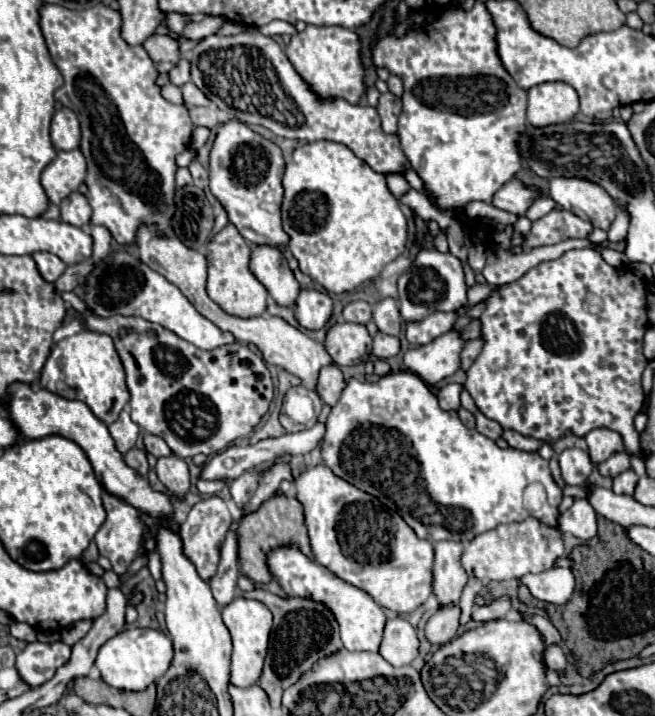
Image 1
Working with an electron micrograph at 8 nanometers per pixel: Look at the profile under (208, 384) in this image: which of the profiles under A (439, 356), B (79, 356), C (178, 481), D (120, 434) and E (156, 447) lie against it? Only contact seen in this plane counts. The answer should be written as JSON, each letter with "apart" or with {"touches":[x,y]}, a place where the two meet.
{"A":"apart","B":{"touches":[119,359]},"C":{"touches":[178,455]},"D":{"touches":[134,421]},"E":{"touches":[162,438]}}

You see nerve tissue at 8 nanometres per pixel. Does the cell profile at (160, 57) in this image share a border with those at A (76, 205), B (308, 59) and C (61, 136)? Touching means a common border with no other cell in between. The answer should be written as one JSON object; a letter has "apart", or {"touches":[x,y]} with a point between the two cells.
{"A":"apart","B":"apart","C":"apart"}

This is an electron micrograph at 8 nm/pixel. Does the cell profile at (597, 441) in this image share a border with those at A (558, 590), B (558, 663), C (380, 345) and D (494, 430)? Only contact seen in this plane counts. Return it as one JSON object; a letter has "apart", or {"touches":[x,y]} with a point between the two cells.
{"A":"apart","B":"apart","C":"apart","D":"apart"}

